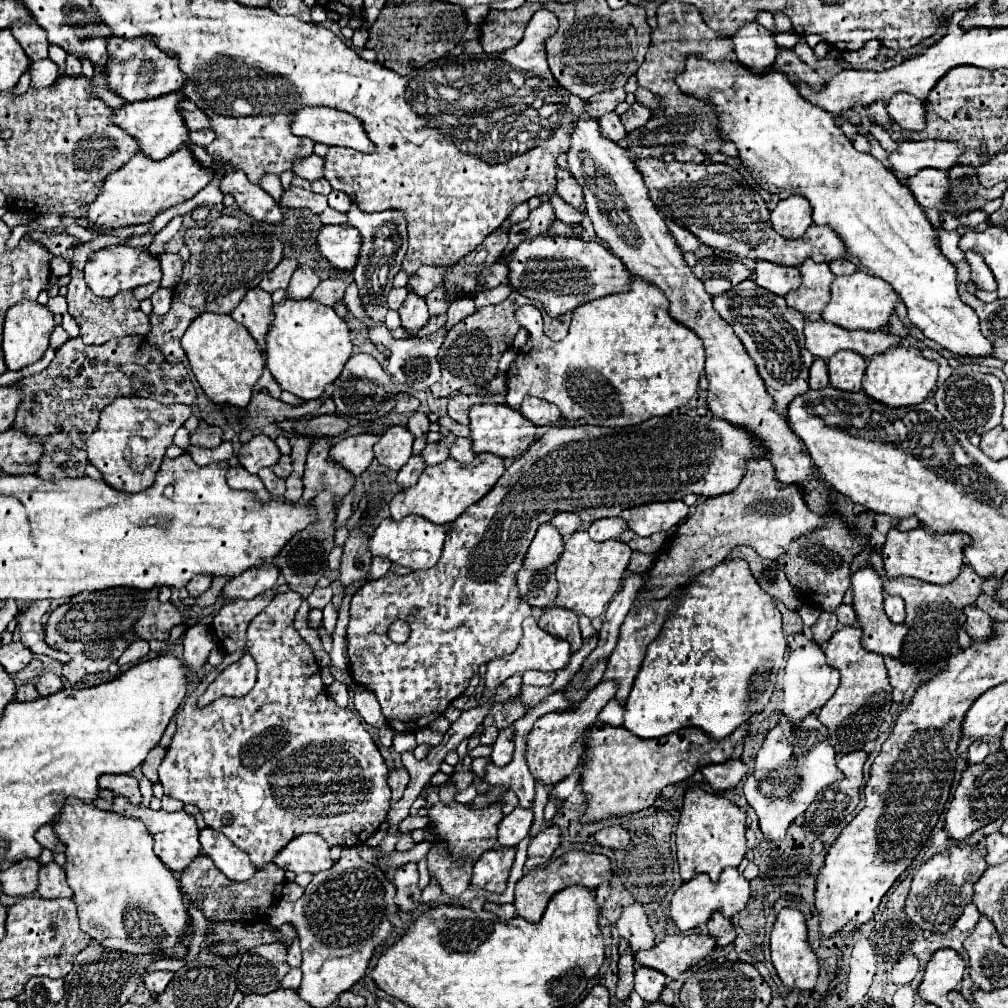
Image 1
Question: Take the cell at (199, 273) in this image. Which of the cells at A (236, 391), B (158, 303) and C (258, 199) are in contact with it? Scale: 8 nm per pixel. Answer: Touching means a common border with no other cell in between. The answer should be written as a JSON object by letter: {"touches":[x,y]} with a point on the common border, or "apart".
{"A":{"touches":[191,323]},"B":{"touches":[168,310]},"C":{"touches":[263,222]}}

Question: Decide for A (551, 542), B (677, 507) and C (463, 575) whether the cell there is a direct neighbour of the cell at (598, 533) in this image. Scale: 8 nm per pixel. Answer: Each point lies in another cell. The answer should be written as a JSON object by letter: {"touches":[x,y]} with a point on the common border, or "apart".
{"A":"apart","B":{"touches":[625,521]},"C":{"touches":[605,517]}}

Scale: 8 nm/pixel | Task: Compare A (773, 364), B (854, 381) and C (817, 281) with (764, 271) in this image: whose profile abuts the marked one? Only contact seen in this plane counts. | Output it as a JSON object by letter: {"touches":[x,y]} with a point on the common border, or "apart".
{"A":{"touches":[766,288]},"B":"apart","C":{"touches":[800,282]}}

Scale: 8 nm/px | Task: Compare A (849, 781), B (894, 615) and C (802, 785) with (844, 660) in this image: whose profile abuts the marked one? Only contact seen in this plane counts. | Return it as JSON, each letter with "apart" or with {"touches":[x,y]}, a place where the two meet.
{"A":{"touches":[849,752]},"B":"apart","C":{"touches":[827,734]}}

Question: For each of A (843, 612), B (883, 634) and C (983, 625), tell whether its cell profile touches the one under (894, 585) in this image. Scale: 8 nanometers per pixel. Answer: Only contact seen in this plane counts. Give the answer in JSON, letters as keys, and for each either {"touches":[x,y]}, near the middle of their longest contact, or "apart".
{"A":"apart","B":{"touches":[904,638]},"C":{"touches":[965,614]}}

